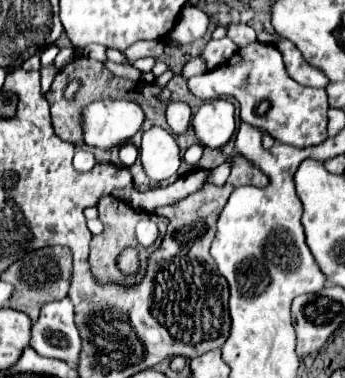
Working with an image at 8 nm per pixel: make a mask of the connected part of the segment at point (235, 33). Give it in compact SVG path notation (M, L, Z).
M230 24L228 25L227 36L233 40L239 48L257 40L255 30L247 24Z

